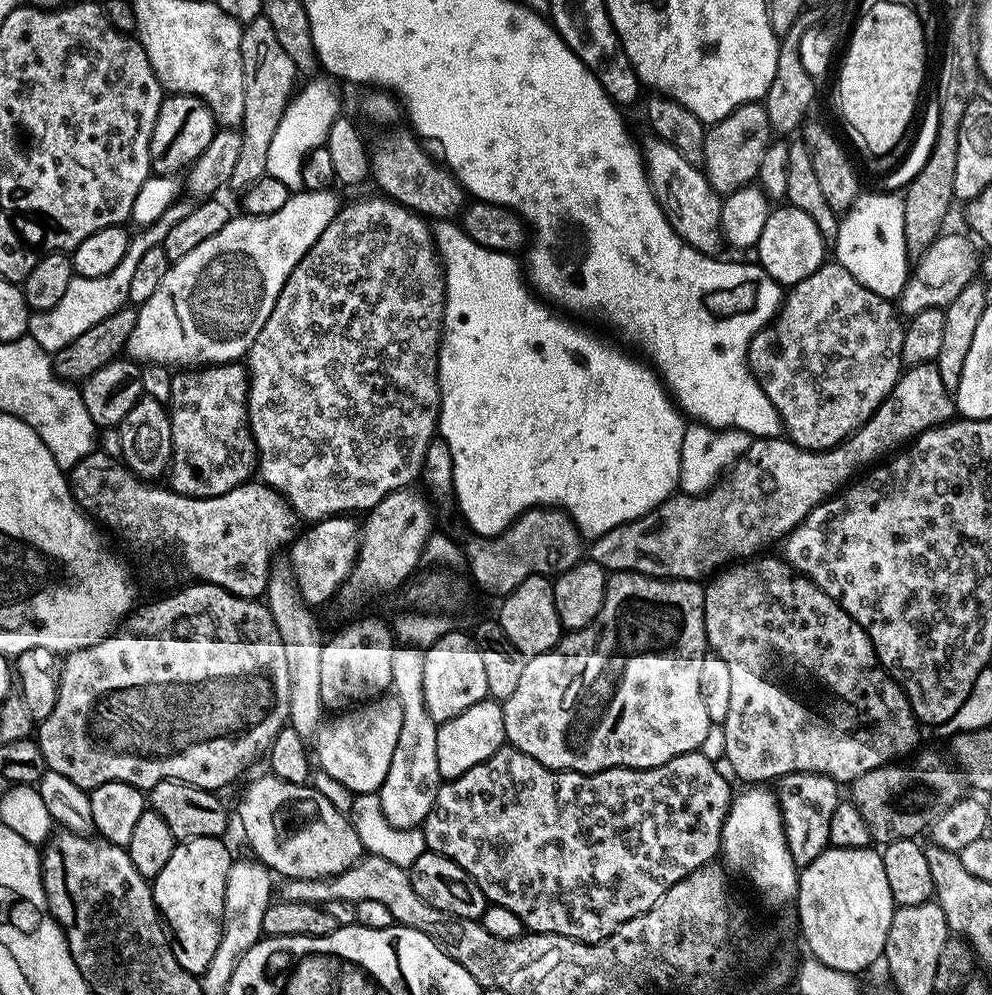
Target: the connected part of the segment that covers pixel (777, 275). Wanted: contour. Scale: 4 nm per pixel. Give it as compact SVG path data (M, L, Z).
M776 206L769 211L766 226L762 226L762 238L758 238L754 255L770 278L777 280L781 286L791 286L814 274L814 270L825 263L824 251L826 245L822 234L804 211L791 206Z

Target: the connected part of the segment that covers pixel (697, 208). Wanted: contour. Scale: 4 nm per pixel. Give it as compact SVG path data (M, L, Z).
M659 138L651 139L642 144L644 166L648 169L648 181L656 200L662 206L670 226L690 246L707 256L716 256L722 245L722 196L711 188L703 171L697 165L686 162L686 158L682 158L672 144Z

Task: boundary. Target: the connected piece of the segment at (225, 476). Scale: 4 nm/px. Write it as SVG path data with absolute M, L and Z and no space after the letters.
M233 362L231 364L217 364L215 366L204 366L199 370L184 370L172 377L172 398L171 403L184 404L184 420L188 425L184 428L184 436L177 435L172 442L172 463L166 473L167 483L172 491L183 496L221 496L230 490L234 490L239 484L247 484L253 479L258 468L258 457L256 449L252 443L252 434L248 431L248 369L243 363Z

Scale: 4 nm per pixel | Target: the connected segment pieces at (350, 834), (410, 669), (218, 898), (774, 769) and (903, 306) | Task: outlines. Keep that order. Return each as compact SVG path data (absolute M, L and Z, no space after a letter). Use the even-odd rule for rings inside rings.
M271 774L260 776L248 784L244 797L240 800L240 828L252 847L251 855L277 877L293 880L294 878L326 878L350 870L365 855L362 842L354 830L351 819L339 812L324 798L320 789L308 784L286 782Z
M416 646L396 648L392 663L391 691L402 706L402 730L398 746L394 746L394 758L390 758L390 770L379 790L382 814L395 828L416 830L423 825L436 801L442 783L438 774L438 750L436 749L437 721L430 718L422 694L422 666L424 652Z
M219 836L179 841L174 854L170 854L170 862L166 862L166 866L162 866L162 870L151 881L152 897L157 910L160 911L160 919L164 921L174 941L174 958L178 958L178 966L182 966L182 970L197 974L204 973L210 966L210 958L214 958L214 950L218 950L218 942L224 933L226 878L234 859L233 853L228 853L224 842Z
M760 554L755 558L745 559L743 562L733 563L723 570L717 571L707 581L704 589L704 629L708 639L708 648L715 655L726 662L730 669L730 710L726 714L726 722L723 724L725 730L725 754L723 759L732 767L731 775L737 776L748 786L760 786L765 782L779 781L780 777L795 772L813 772L828 776L837 782L851 782L858 779L866 770L874 770L883 764L908 758L917 751L916 743L920 740L921 729L918 727L916 715L912 713L912 707L908 701L908 695L904 689L880 667L880 661L876 659L876 651L862 626L819 588L813 580L801 576L796 569L788 565L783 558L775 560L772 556Z
M951 230L945 231L932 243L930 250L911 269L906 286L898 297L898 308L905 317L912 317L922 310L931 308L947 308L968 284L973 283L976 276L976 248L964 236Z

